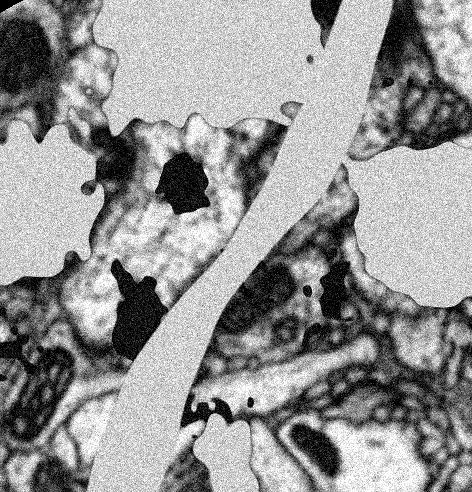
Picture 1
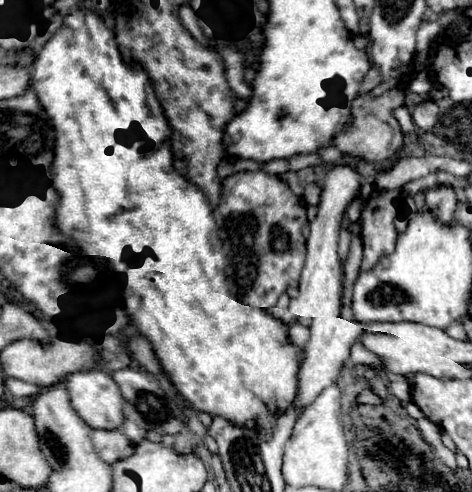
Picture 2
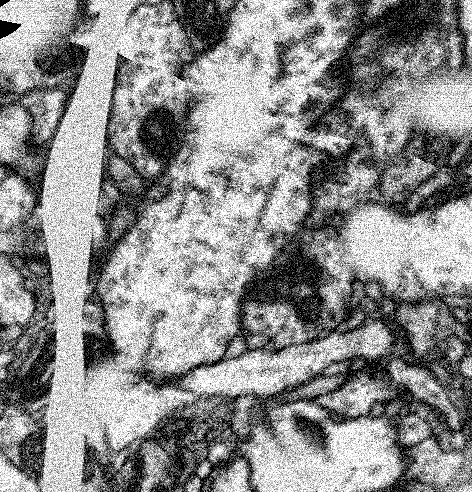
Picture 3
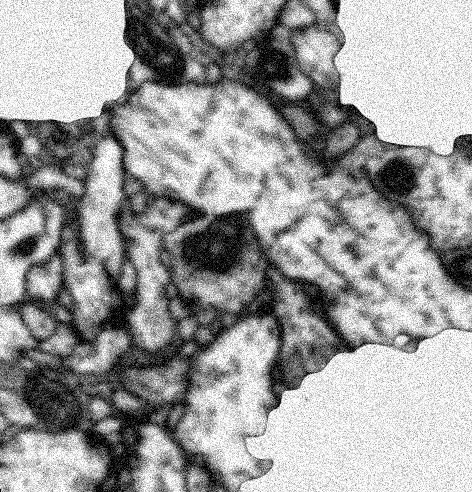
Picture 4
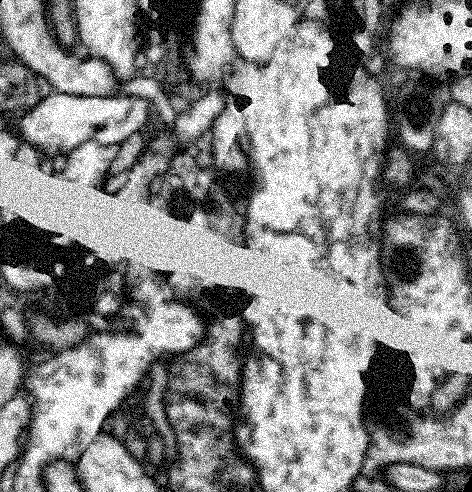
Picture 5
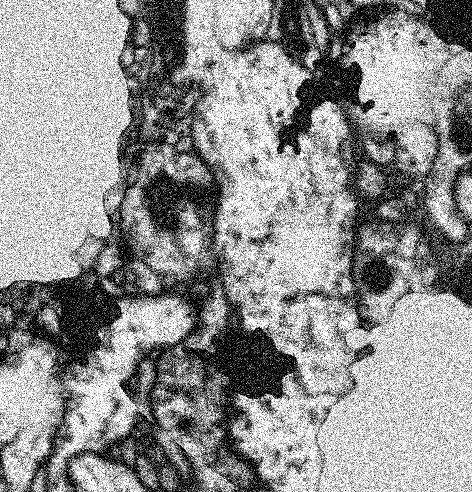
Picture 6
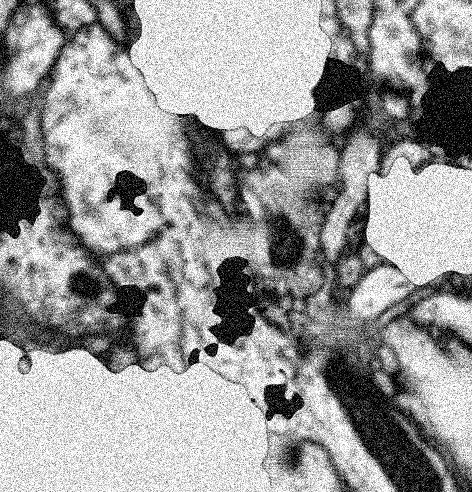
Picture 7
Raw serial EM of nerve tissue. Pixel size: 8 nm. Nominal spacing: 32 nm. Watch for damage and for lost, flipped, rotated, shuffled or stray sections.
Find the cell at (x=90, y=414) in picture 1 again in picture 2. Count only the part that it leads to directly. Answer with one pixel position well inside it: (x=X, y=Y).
(x=315, y=456)

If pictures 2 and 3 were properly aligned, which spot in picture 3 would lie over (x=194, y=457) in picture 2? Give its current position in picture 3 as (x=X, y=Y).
(x=29, y=302)

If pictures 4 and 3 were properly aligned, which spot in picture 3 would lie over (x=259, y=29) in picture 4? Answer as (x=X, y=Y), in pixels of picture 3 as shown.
(x=11, y=264)

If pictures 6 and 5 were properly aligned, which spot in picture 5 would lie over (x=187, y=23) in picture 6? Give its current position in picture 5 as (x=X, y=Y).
(x=203, y=23)

